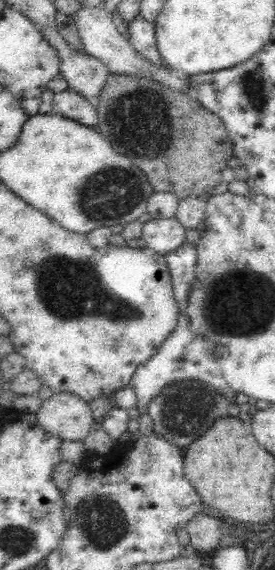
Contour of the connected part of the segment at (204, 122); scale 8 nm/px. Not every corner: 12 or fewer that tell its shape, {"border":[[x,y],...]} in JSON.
{"border":[[111,73],[100,131],[155,192],[209,198],[234,156],[192,94]]}

